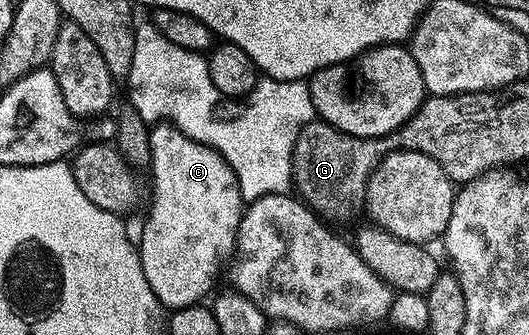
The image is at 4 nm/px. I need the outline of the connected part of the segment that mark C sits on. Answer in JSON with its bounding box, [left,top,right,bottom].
[139,122,243,310]

